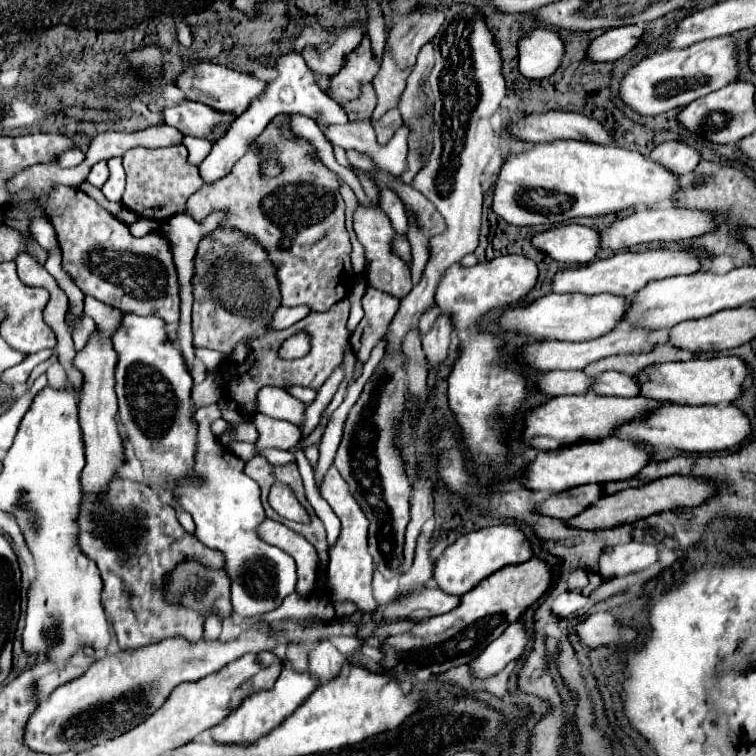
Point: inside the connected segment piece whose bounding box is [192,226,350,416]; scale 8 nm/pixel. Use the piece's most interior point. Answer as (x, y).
(236, 292)

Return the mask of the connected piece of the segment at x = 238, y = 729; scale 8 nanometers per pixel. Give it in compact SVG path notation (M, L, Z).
M282 662L282 672L278 680L274 682L274 686L270 690L260 690L244 698L244 702L232 714L228 714L228 718L224 718L224 722L210 728L210 738L222 744L254 742L260 736L268 734L272 728L276 728L284 718L288 718L314 692L316 686L318 686L318 680L314 680L310 672L296 672L290 666L290 662Z

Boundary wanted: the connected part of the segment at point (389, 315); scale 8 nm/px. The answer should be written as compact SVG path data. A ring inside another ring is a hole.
M374 288L366 290L362 298L362 306L366 314L350 338L350 346L360 362L368 362L370 352L376 346L374 340L376 338L382 340L382 336L388 332L388 324L392 322L398 310L398 302L400 302L398 298L388 296L380 290L374 290ZM364 354L368 354L368 358L364 358Z

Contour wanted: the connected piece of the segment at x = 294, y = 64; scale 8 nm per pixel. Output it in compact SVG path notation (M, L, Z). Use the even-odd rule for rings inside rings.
M290 54L286 56L278 56L274 62L274 70L278 72L278 76L270 82L266 82L264 86L264 94L260 94L260 98L254 98L248 106L248 110L244 110L244 114L236 116L232 120L230 130L212 146L210 154L202 160L200 168L200 176L204 178L204 182L214 182L222 176L226 176L232 166L238 162L238 158L242 158L250 144L256 140L256 136L272 122L274 116L278 114L290 114L290 112L298 112L304 116L310 116L318 122L326 122L326 124L348 124L348 116L344 112L344 108L340 108L336 102L332 102L316 84L314 74L308 70L304 60L292 60Z

